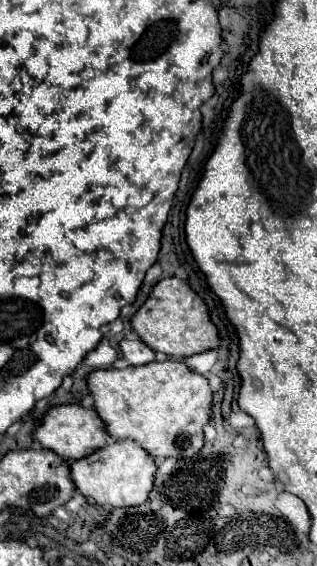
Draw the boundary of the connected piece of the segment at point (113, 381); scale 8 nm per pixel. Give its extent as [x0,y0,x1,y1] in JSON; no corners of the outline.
[88,359,212,461]

